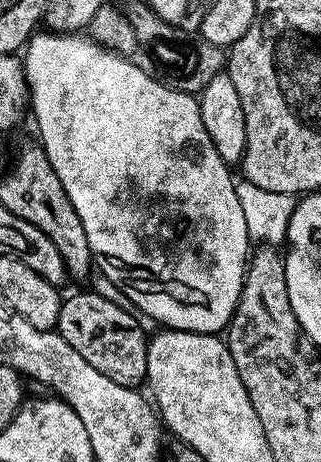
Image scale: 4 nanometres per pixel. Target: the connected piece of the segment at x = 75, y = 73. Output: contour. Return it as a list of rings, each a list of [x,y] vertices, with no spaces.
[[[79,32],[36,33],[25,47],[26,54],[27,58],[22,59],[22,64],[27,75],[29,110],[30,113],[31,110],[35,113],[35,126],[39,129],[38,141],[53,172],[57,172],[57,180],[61,180],[69,200],[73,200],[77,216],[81,216],[81,225],[85,227],[85,236],[89,236],[89,248],[94,255],[93,262],[98,273],[113,280],[113,284],[121,288],[125,296],[129,296],[132,307],[140,315],[148,314],[149,317],[156,318],[160,327],[192,330],[198,334],[219,334],[226,331],[239,303],[252,241],[245,228],[245,212],[241,212],[241,200],[237,200],[236,179],[231,178],[232,167],[225,165],[221,156],[217,156],[217,148],[213,148],[213,140],[209,140],[209,132],[205,132],[205,124],[201,124],[198,97],[194,93],[176,90],[174,85],[167,83],[166,86],[165,83],[158,82],[153,75],[146,74],[137,63],[131,62],[135,60],[116,54],[114,50],[105,46],[99,46],[90,36],[84,36]]]

